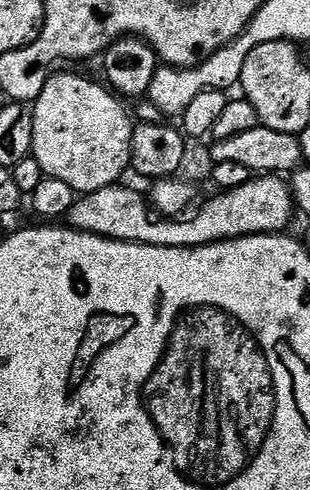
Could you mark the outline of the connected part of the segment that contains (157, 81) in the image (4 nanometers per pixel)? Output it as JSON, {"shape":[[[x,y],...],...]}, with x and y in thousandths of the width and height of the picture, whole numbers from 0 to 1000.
{"shape":[[[784,73],[723,90],[723,98],[684,106],[684,114],[671,114],[671,122],[658,122],[639,135],[513,133],[503,155],[490,155],[490,180],[477,194],[477,208],[487,208],[516,231],[539,233],[539,237],[523,237],[548,245],[574,245],[584,243],[587,231],[619,214],[619,204],[632,204],[632,196],[645,196],[645,188],[752,186],[752,176],[758,182],[777,169],[787,129],[797,127],[800,114],[835,88],[829,76],[806,76]]]}

